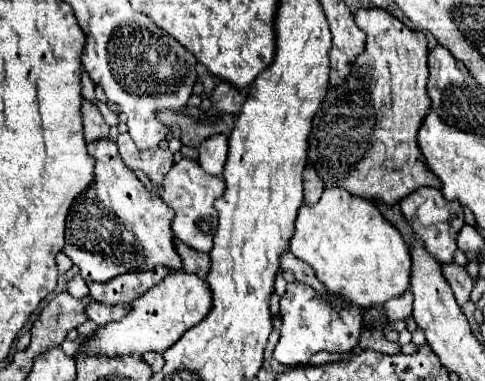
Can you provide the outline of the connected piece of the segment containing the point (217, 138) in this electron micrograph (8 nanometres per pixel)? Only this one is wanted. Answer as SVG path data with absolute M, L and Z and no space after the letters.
M215 134L201 142L199 146L199 164L207 174L221 176L227 160L227 136Z

